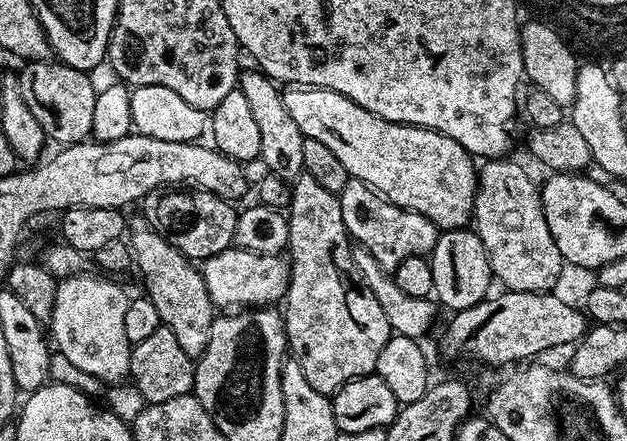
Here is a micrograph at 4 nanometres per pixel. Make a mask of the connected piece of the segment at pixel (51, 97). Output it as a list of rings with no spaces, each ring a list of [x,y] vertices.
[[[32,60],[18,70],[20,80],[20,91],[22,100],[26,102],[26,108],[30,108],[34,120],[42,124],[45,135],[52,138],[58,144],[69,144],[83,142],[91,135],[94,124],[94,100],[98,93],[98,86],[91,82],[89,75],[83,70],[75,70],[59,60]]]

